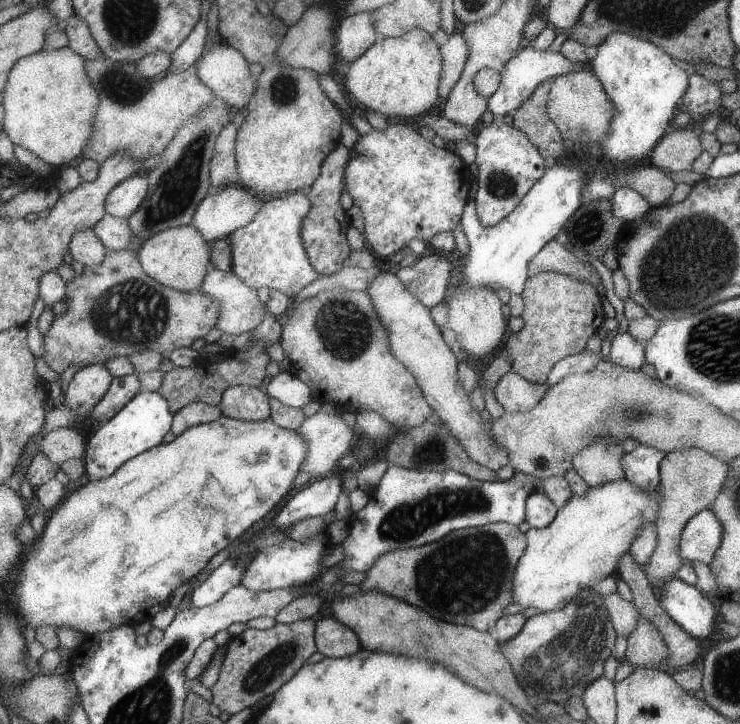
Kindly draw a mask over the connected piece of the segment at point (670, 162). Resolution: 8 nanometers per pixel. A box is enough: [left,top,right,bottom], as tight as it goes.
[651,125,704,173]

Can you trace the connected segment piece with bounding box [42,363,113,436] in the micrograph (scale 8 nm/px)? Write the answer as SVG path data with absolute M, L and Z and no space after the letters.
M102 363L78 370L66 388L63 405L46 413L42 428L44 436L59 427L87 426L94 406L107 393L112 380L110 370Z

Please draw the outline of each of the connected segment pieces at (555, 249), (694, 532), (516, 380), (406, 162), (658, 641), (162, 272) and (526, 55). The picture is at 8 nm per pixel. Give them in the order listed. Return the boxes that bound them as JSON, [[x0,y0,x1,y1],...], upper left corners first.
[[529,239,597,286],[680,509,723,565],[493,371,549,413],[346,124,470,260],[625,616,670,668],[137,224,213,292],[488,45,585,119]]

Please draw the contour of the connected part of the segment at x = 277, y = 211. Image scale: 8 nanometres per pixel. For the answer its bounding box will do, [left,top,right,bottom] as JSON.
[230,191,319,298]

